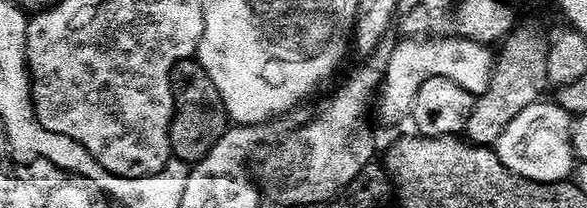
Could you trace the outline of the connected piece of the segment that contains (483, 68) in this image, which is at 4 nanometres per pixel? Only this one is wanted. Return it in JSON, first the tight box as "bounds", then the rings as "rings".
{"bounds":[376,33,495,123],"rings":[[[453,33],[447,34],[447,36],[447,39],[442,39],[443,37],[406,37],[403,38],[403,43],[395,42],[392,53],[388,57],[386,71],[382,75],[382,85],[378,88],[376,96],[376,111],[378,107],[378,115],[384,122],[394,123],[397,119],[402,118],[405,120],[411,114],[417,90],[430,77],[448,78],[456,85],[470,91],[475,97],[482,95],[484,89],[488,89],[488,81],[494,68],[495,52],[487,44],[477,43],[471,39],[460,39]]]}

